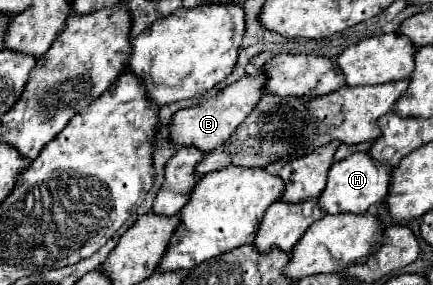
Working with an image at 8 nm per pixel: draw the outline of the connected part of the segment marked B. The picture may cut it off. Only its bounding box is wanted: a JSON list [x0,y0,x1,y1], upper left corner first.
[172,72,266,152]

